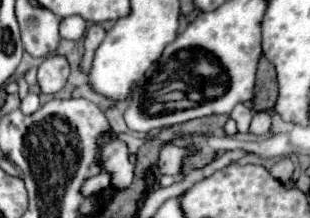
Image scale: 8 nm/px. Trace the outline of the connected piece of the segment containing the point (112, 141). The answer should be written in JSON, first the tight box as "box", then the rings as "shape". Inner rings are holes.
{"box":[97,131,133,189],"shape":[[[109,131],[109,141],[99,145],[97,159],[101,163],[101,169],[111,175],[111,187],[115,189],[127,189],[133,183],[133,165],[129,161],[129,149],[127,145]]]}

